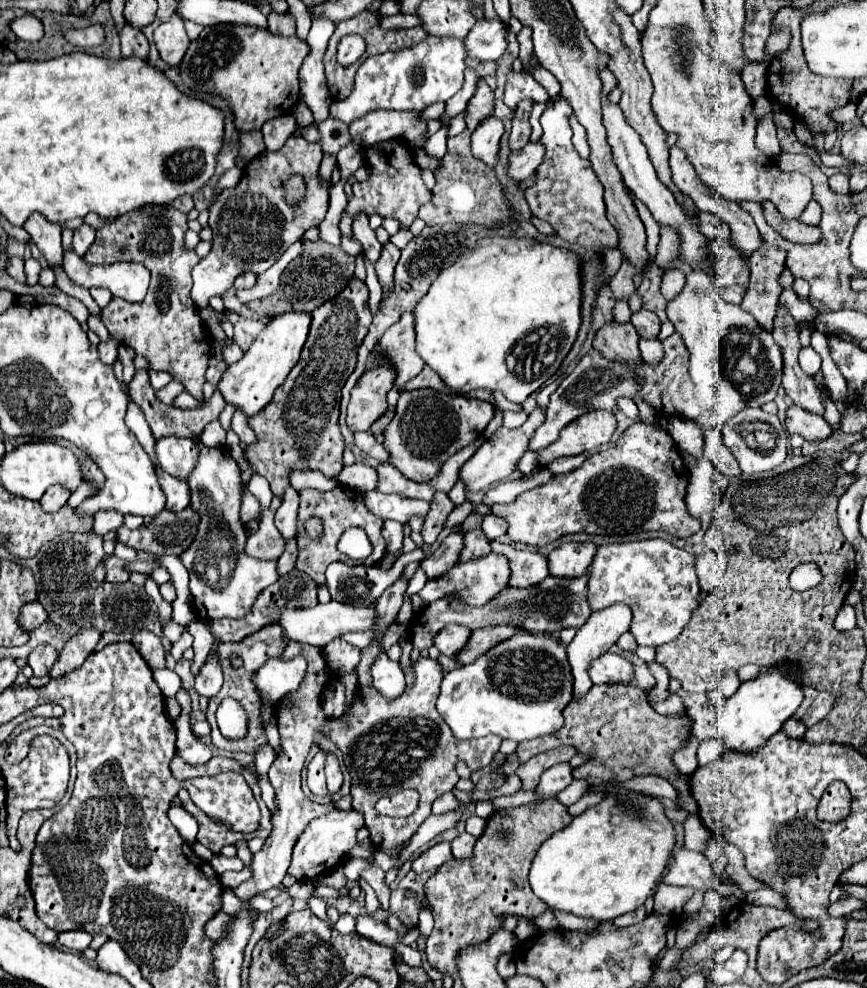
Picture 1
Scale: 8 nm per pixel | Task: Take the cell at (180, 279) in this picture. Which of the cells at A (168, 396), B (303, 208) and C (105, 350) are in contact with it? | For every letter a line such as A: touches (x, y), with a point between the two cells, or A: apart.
A: touches (181, 383)
B: touches (192, 285)
C: touches (116, 339)

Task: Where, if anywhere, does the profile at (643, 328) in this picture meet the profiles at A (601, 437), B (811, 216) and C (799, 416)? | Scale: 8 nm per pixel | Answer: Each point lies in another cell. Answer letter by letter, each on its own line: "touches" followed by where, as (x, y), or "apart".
A: apart
B: apart
C: apart

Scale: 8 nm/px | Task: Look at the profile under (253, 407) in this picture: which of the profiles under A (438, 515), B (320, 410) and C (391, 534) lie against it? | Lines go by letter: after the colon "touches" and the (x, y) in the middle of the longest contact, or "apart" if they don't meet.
A: apart
B: touches (290, 371)
C: apart

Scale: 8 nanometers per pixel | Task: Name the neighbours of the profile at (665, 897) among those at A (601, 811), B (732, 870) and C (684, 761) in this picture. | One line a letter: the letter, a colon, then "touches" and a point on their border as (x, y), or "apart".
A: touches (657, 888)
B: apart
C: apart

